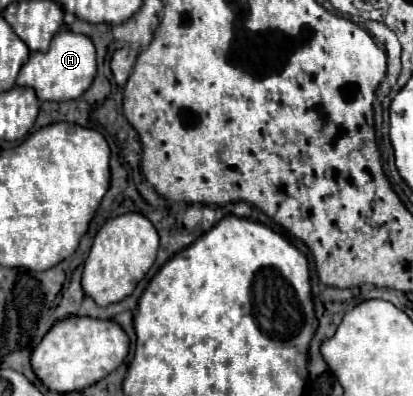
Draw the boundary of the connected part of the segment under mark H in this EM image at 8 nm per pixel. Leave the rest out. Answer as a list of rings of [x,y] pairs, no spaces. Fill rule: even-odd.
[[[61,30],[55,34],[49,52],[31,52],[27,64],[17,76],[17,86],[31,86],[39,102],[67,102],[77,100],[93,84],[97,76],[95,46],[85,34]]]

